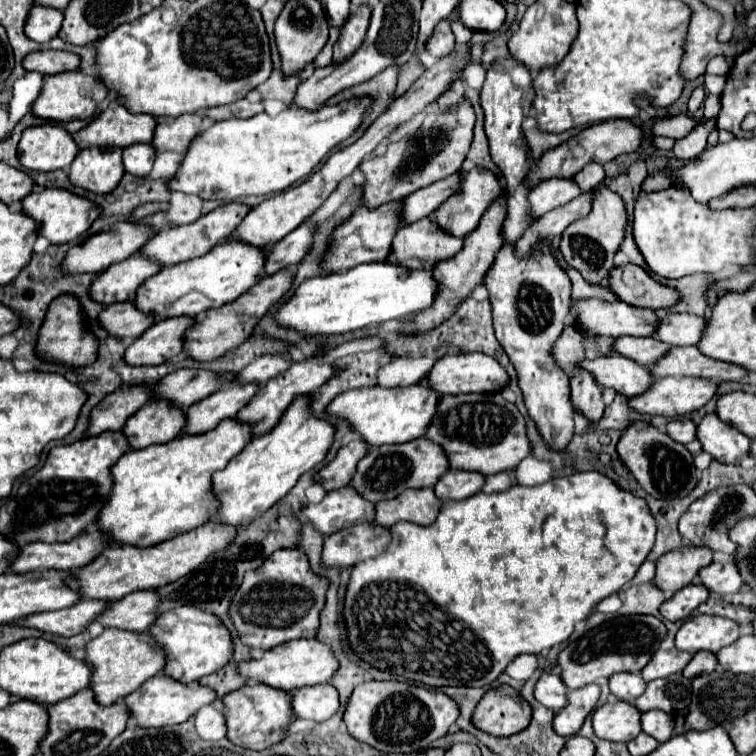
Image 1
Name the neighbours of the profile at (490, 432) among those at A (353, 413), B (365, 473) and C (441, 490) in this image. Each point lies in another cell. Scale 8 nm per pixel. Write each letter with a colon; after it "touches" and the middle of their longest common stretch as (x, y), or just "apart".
A: touches (432, 416)
B: touches (439, 447)
C: touches (468, 470)

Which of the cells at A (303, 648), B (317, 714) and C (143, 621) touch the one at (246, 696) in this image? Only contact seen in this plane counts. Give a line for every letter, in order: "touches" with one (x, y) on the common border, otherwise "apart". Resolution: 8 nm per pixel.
A: touches (269, 686)
B: touches (291, 707)
C: apart

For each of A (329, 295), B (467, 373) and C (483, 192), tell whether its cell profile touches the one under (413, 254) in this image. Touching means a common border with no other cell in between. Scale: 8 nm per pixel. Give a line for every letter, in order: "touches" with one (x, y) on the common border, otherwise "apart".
A: touches (407, 268)
B: apart
C: touches (443, 229)

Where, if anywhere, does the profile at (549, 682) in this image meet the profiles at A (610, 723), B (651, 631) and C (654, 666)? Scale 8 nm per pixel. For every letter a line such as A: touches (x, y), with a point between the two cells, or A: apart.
A: apart
B: touches (563, 682)
C: apart

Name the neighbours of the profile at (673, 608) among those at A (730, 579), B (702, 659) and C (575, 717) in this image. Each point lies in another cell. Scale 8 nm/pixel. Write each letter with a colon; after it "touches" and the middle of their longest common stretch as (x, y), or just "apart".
A: touches (703, 585)
B: apart
C: apart

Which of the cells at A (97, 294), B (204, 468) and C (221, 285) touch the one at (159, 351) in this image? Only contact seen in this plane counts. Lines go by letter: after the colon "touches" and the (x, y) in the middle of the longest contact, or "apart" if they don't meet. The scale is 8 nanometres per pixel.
A: apart
B: apart
C: touches (175, 316)

